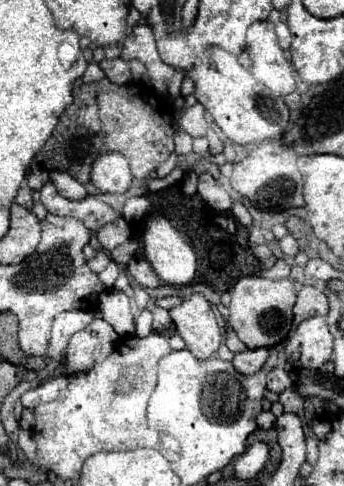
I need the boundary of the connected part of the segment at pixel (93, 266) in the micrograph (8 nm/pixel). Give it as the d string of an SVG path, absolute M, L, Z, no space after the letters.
M98 250L96 256L87 262L89 268L95 272L101 272L110 262L109 254L106 250Z

